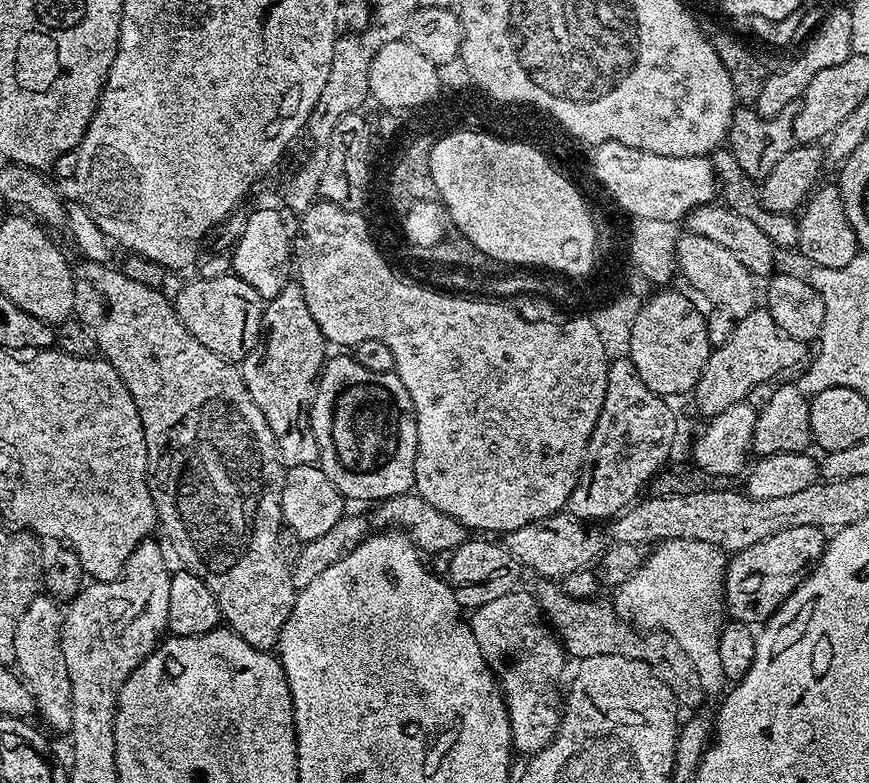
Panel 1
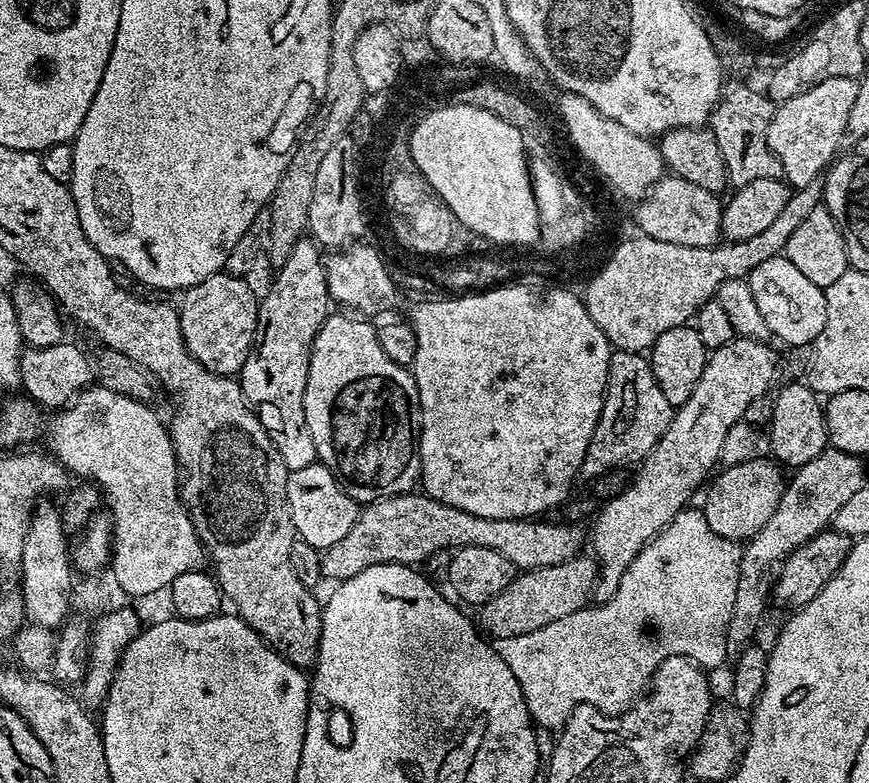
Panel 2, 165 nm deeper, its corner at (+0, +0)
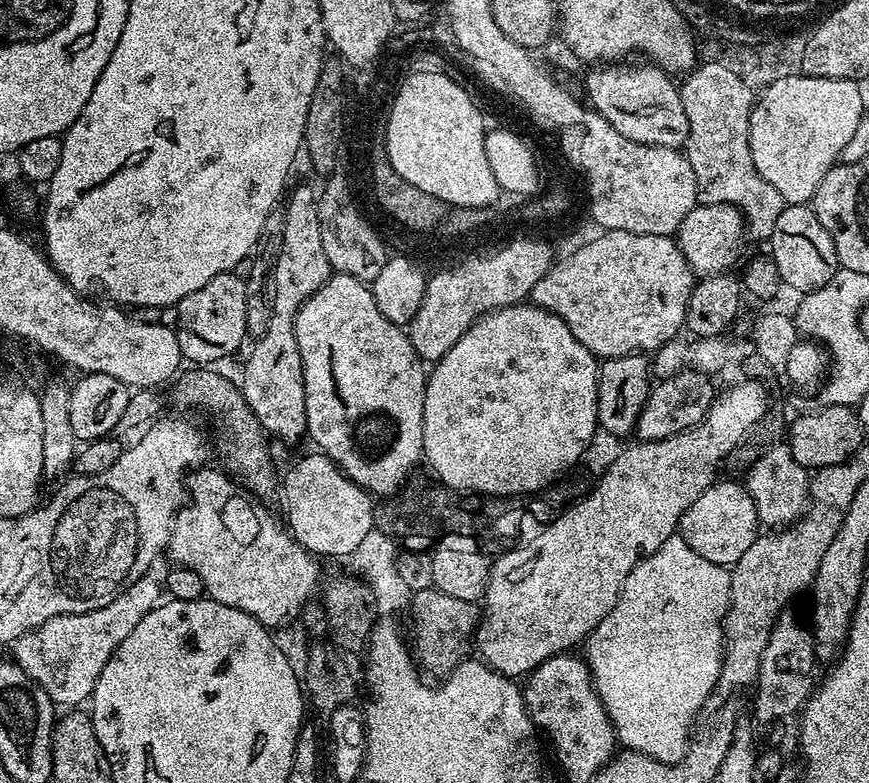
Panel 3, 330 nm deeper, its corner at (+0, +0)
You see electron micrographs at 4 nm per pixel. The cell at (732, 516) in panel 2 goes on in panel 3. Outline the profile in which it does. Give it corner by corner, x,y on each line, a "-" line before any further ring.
722,480
713,483
700,495
698,502
686,510
680,520
678,534
690,546
690,550
694,550
694,554
702,554
706,562
731,566
742,558
742,554
746,554
746,550
750,550
758,535
758,521
756,504
747,487
743,483
731,484
728,480

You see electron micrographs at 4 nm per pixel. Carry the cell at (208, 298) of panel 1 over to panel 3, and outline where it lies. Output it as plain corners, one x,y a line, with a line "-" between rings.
233,271
223,272
180,300
175,309
174,331
185,361
193,360
196,366
212,366
215,360
224,360
239,350
248,332
248,287

